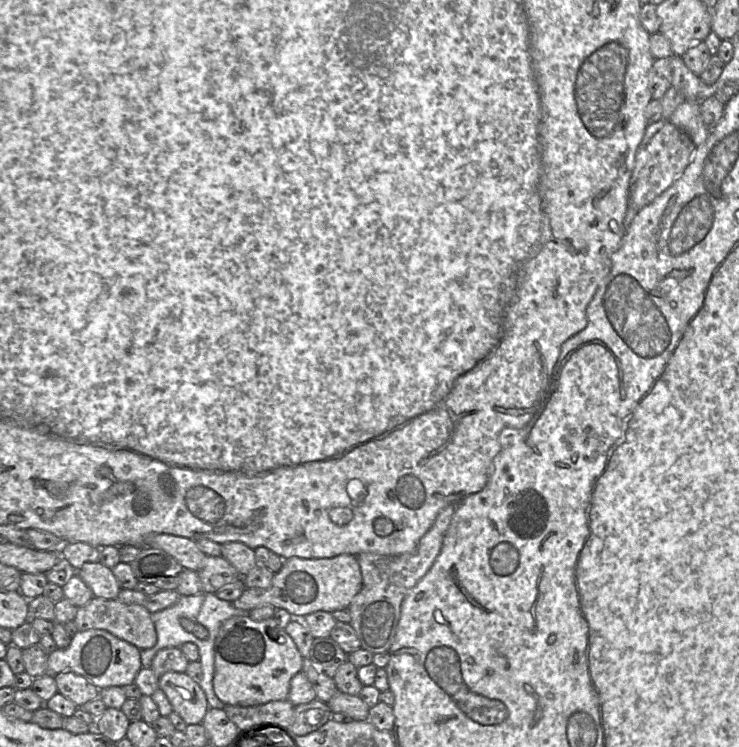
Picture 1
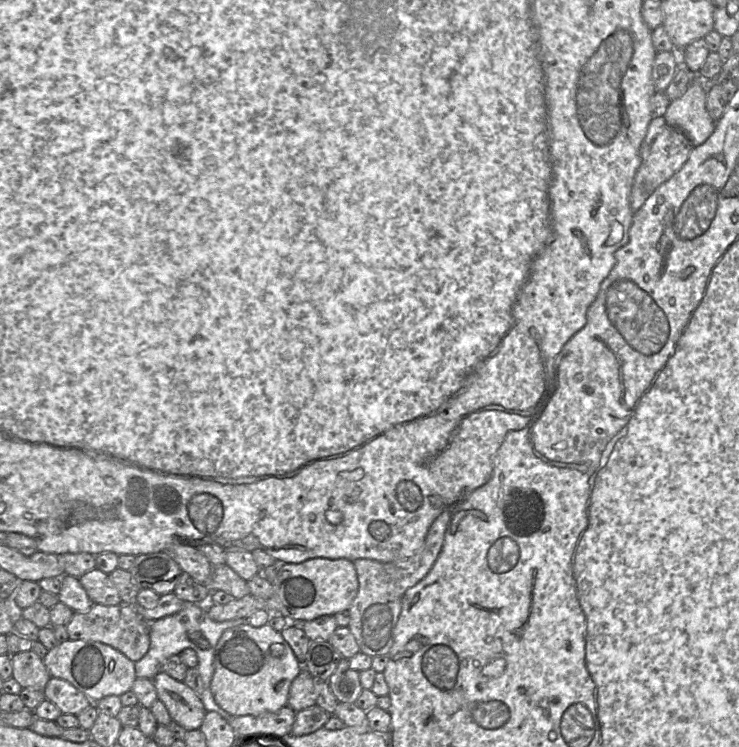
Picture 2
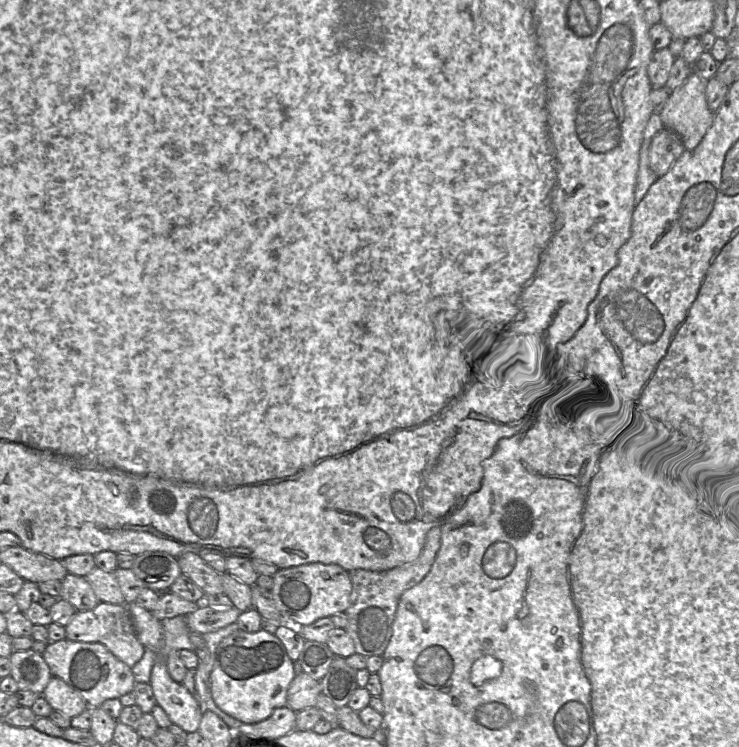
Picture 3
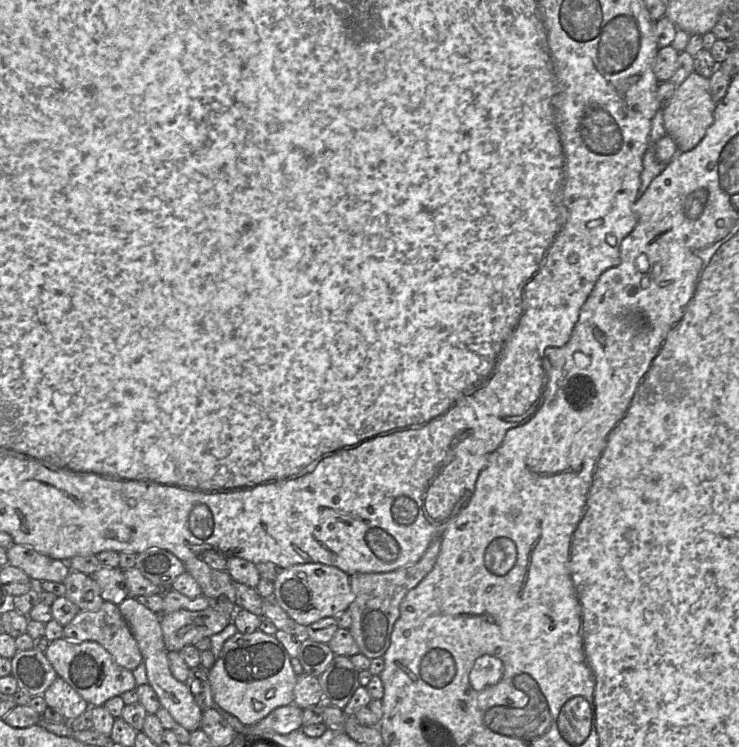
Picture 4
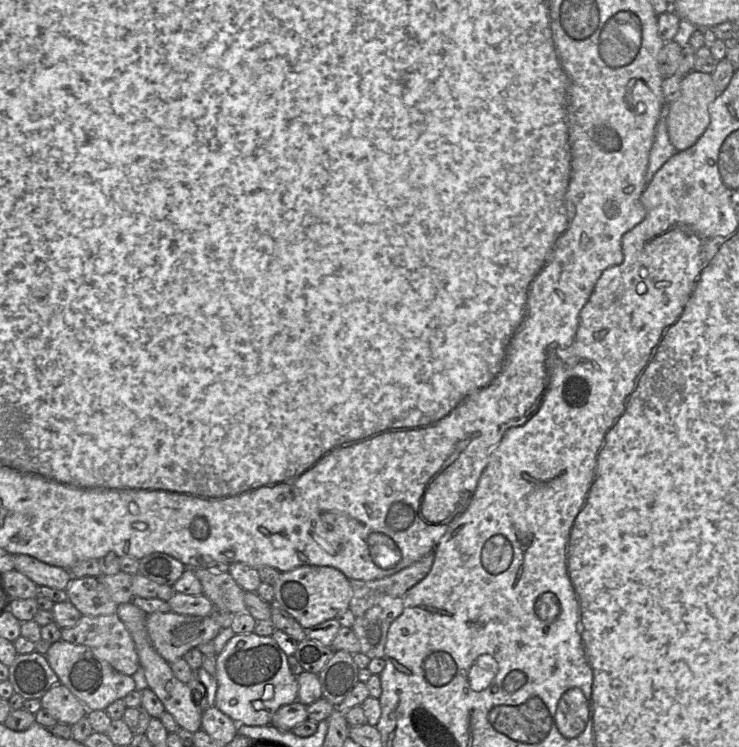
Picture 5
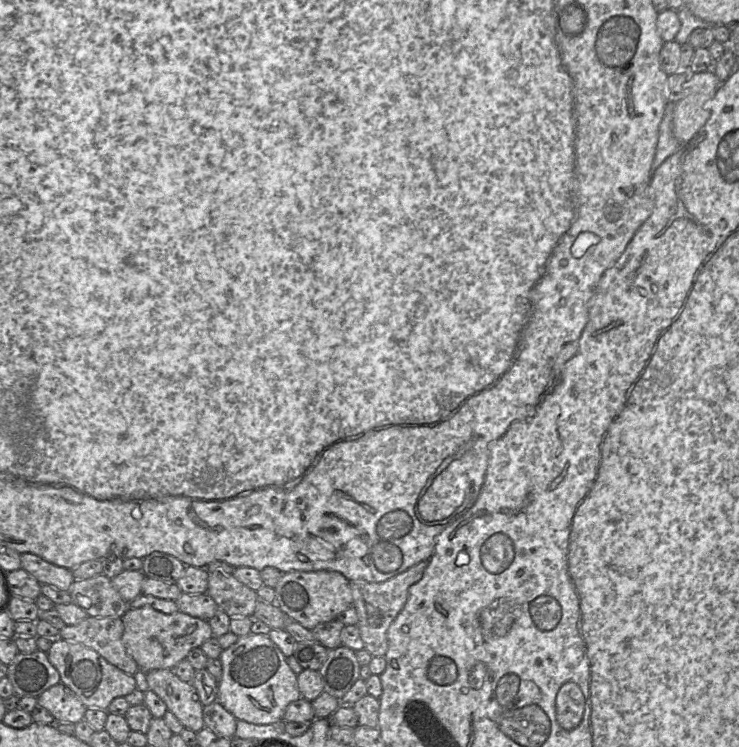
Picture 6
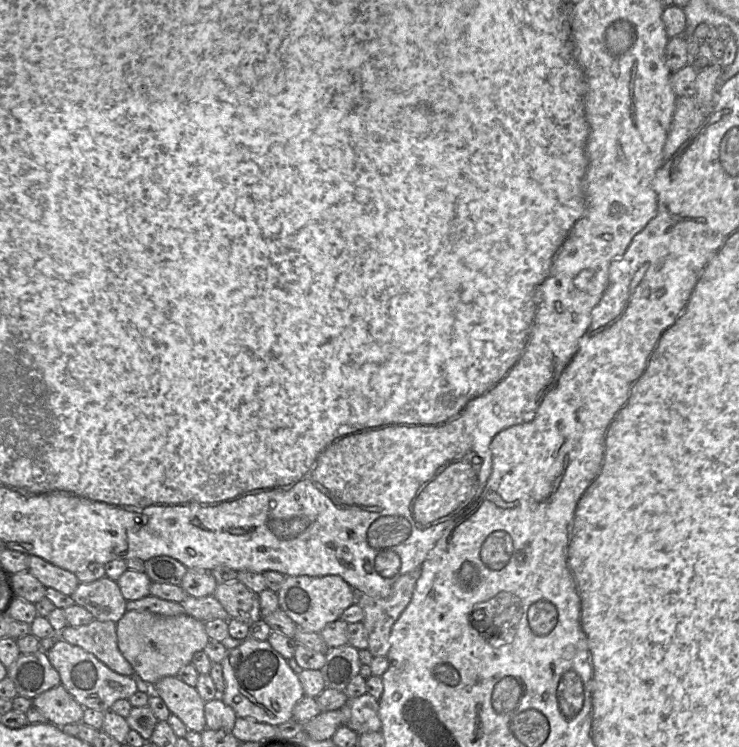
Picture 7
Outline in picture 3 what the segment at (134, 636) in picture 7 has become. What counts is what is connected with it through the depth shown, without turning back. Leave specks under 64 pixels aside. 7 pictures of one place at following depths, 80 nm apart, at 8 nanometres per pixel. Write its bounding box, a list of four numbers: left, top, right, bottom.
[187,603,241,633]

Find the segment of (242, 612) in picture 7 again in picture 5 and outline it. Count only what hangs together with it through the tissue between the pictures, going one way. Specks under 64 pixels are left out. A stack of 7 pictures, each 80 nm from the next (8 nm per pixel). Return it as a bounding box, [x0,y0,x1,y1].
[193,567,246,613]

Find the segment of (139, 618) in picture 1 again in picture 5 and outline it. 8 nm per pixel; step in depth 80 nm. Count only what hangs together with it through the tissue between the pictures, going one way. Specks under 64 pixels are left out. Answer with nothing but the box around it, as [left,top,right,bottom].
[61,613,140,676]

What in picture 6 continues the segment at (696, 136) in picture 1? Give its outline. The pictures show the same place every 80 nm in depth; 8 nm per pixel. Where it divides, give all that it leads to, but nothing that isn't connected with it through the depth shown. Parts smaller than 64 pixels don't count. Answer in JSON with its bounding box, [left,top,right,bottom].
[672,70,721,143]

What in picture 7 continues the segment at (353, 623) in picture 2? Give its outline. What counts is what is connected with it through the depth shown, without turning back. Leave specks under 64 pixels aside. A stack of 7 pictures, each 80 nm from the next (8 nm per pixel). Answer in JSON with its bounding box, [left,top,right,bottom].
[354,568,420,656]

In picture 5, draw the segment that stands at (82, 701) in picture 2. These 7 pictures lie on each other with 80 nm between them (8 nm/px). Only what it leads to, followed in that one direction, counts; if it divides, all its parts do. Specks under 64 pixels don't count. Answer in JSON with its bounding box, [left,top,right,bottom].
[40,683,89,725]

